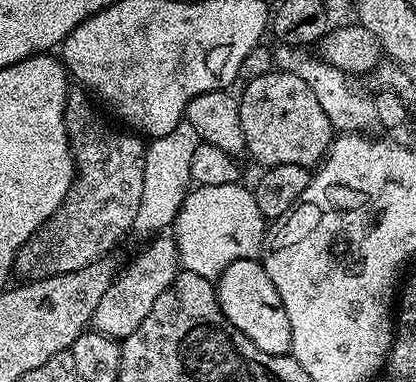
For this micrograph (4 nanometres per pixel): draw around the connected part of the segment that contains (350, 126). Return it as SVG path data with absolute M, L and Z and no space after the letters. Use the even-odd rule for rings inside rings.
M278 45L274 49L274 63L281 70L299 76L322 105L323 112L331 121L334 131L338 133L371 134L380 129L376 115L375 96L367 94L363 89L354 86L354 82L341 69L323 61L318 55L310 56L310 51L302 47Z

